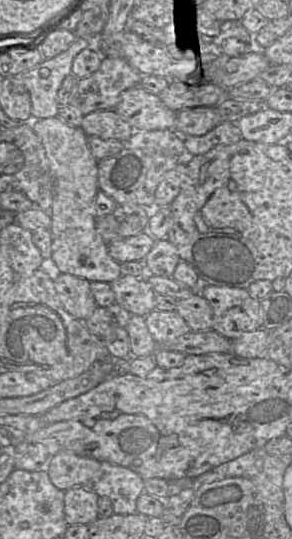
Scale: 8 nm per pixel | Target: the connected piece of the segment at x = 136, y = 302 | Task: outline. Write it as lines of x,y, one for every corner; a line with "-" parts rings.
120,276
111,288
115,302
134,315
147,316
156,307
156,293
145,278

